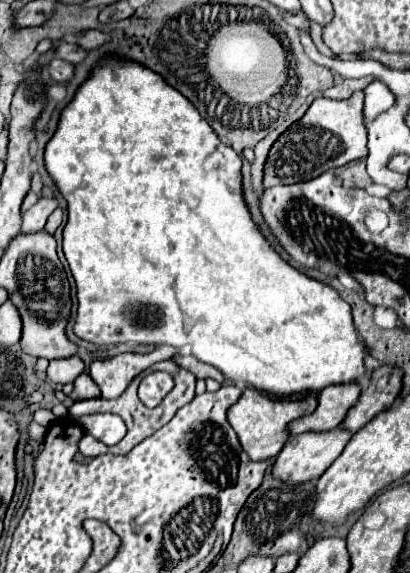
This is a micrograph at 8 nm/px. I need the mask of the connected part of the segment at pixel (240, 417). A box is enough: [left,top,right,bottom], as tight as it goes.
[228,388,317,460]

